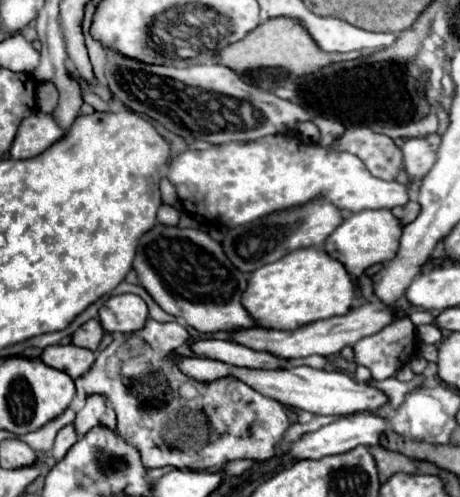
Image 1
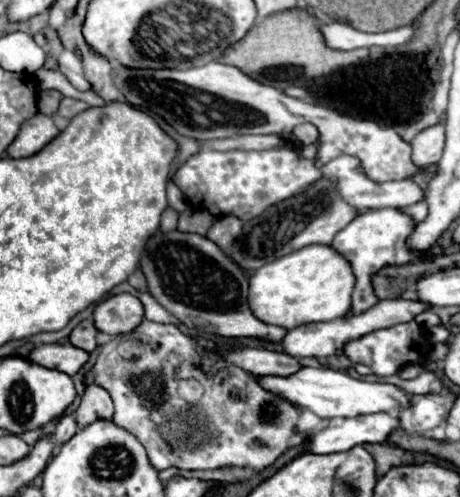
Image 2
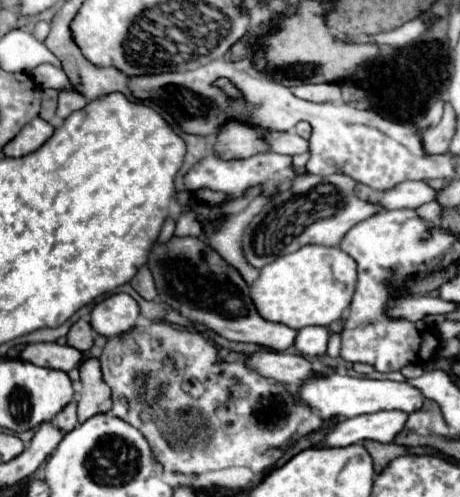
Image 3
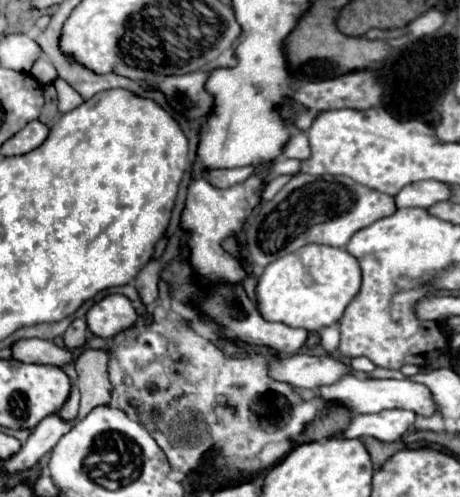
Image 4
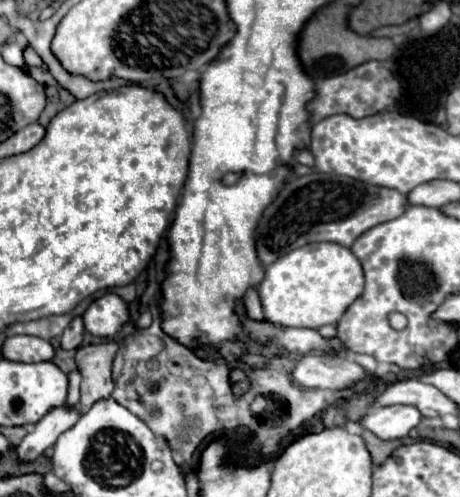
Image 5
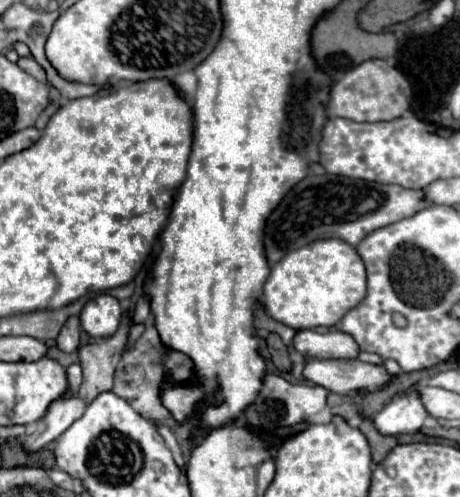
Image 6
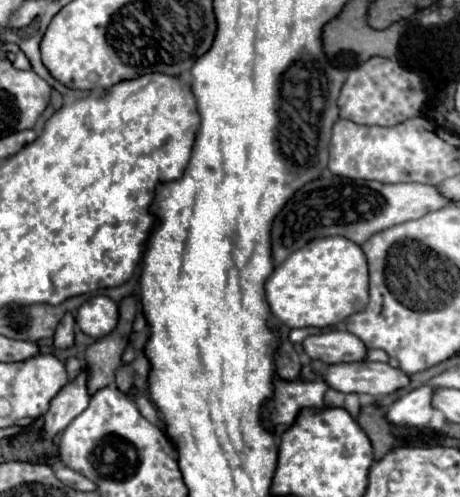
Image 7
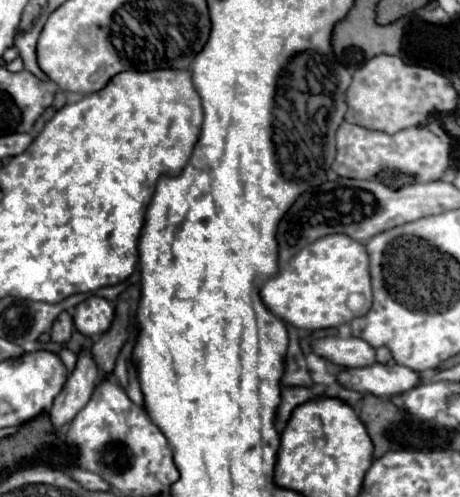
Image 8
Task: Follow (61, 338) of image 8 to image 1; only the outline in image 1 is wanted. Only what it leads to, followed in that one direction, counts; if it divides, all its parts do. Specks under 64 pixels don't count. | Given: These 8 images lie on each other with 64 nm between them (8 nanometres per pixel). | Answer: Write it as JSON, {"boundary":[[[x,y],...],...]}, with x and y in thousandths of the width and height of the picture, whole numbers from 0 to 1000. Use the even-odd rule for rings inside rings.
{"boundary":[[[204,640],[204,644],[191,644],[187,652],[178,652],[161,676],[157,676],[157,692],[165,696],[178,696],[178,700],[191,700],[191,704],[209,704],[217,684],[226,676],[226,660],[217,656],[217,644]]]}

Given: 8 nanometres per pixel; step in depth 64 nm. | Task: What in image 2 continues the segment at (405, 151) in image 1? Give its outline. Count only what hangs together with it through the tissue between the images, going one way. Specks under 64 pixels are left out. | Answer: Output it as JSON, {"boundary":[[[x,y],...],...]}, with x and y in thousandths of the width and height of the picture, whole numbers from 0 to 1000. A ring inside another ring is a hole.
{"boundary":[[[965,249],[957,254],[935,254],[926,262],[917,262],[913,270],[904,270],[891,282],[896,294],[896,330],[904,330],[904,338],[930,338],[939,330],[948,330],[961,314],[961,298],[965,298]]]}

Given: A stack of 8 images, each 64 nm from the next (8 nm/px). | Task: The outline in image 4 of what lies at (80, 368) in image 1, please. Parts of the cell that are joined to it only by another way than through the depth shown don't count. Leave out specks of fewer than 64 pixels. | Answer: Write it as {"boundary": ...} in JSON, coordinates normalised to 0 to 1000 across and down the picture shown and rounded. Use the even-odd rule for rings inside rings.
{"boundary":[[[65,680],[65,684],[43,684],[26,696],[26,712],[43,728],[65,728],[65,732],[113,732],[113,736],[143,736],[161,724],[157,704],[130,700],[117,688],[87,684],[87,680]]]}

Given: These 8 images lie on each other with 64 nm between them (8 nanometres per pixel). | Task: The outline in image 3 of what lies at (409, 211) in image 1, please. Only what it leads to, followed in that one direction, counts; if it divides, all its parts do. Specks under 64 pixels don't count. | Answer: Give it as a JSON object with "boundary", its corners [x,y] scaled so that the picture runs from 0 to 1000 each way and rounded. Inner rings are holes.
{"boundary":[[[943,406],[917,410],[913,419],[904,419],[904,427],[909,427],[909,435],[913,435],[917,443],[926,443],[926,447],[943,447],[943,443],[961,431],[957,414],[952,414],[952,410],[943,410]]]}

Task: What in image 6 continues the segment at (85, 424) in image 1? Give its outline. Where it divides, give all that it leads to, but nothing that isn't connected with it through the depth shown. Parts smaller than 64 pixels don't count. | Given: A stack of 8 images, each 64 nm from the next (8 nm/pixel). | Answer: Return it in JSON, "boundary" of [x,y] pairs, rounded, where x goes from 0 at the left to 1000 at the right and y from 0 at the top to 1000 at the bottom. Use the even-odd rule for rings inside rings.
{"boundary":[[[270,640],[248,676],[170,700],[174,736],[183,748],[183,765],[174,773],[174,801],[187,813],[196,813],[217,789],[243,785],[248,740],[274,700],[278,660],[278,640]]]}

